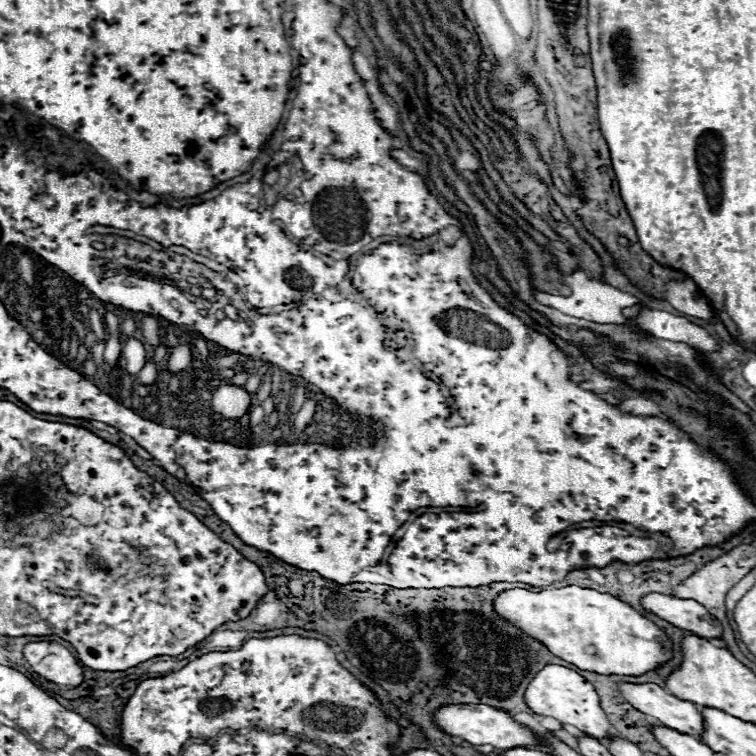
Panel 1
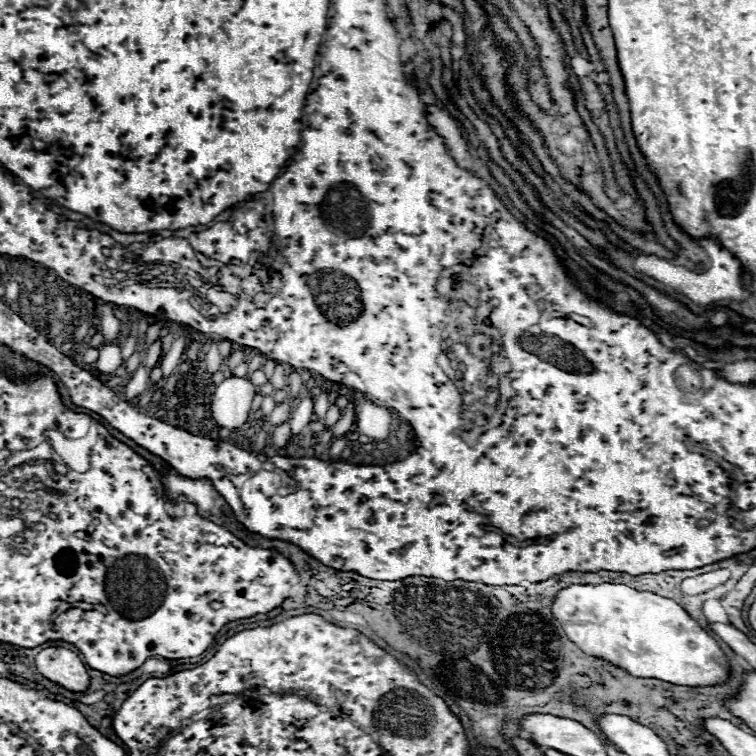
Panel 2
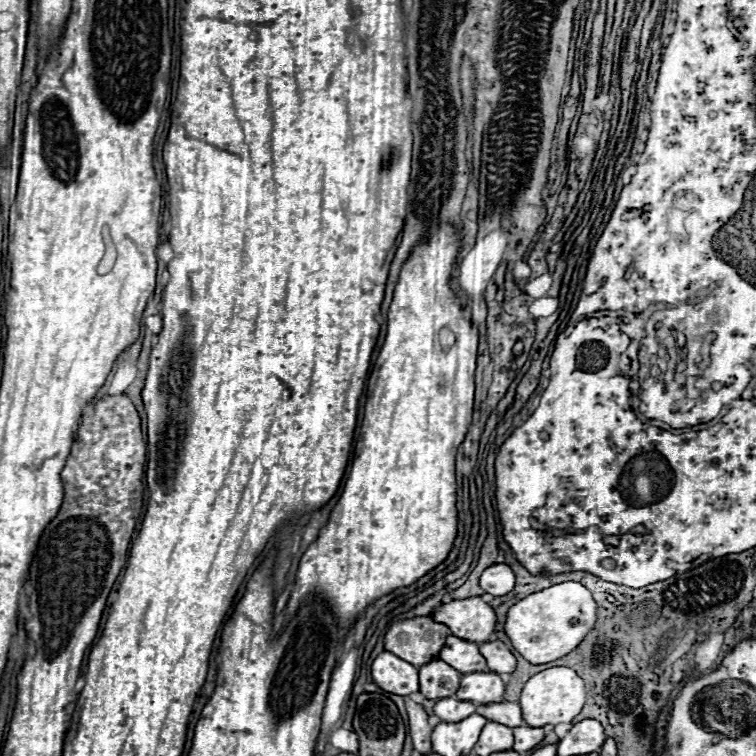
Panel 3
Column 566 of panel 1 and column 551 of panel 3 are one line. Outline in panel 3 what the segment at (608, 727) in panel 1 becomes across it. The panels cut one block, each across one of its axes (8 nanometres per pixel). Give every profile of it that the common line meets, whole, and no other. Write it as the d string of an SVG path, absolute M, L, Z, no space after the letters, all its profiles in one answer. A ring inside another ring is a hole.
M566 666L548 668L544 672L534 674L526 682L522 696L520 696L524 722L534 728L542 728L546 724L554 724L554 726L556 724L572 724L574 718L582 712L584 702L586 702L584 680L580 680L580 676L576 676L576 672L572 672L572 668L566 668Z

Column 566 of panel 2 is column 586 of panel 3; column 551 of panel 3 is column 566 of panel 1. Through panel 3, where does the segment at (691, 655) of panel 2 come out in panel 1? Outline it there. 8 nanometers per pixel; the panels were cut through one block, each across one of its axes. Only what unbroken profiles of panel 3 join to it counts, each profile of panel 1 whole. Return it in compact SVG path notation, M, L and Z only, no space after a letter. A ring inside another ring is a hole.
M564 586L564 588L552 588L552 590L504 590L500 592L494 602L494 612L504 618L510 626L518 628L522 636L530 636L538 642L542 642L554 656L582 668L588 672L598 672L598 674L624 674L624 676L638 676L644 674L662 662L670 660L670 656L664 652L660 644L660 634L662 630L656 628L650 620L640 616L636 610L632 610L628 604L620 602L618 598L610 594L602 594L596 590L580 588L580 586Z

